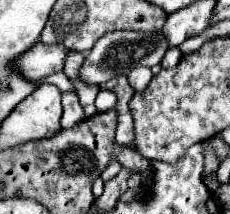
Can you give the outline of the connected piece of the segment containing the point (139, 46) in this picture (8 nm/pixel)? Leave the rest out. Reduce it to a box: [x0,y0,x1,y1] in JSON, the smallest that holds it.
[79,31,169,85]

